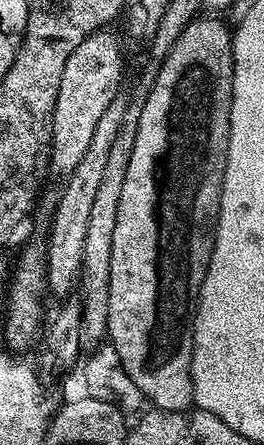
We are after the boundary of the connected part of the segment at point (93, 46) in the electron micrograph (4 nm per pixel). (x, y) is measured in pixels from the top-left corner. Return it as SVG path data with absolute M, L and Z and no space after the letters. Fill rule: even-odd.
M108 28L98 29L97 32L85 37L75 51L67 59L67 67L63 67L63 79L59 79L59 95L55 99L53 112L53 143L49 147L48 176L64 179L72 175L75 167L79 167L83 155L87 155L87 147L91 147L91 138L95 135L95 127L103 111L111 107L111 103L119 96L117 89L121 85L121 41L115 34L109 33Z

